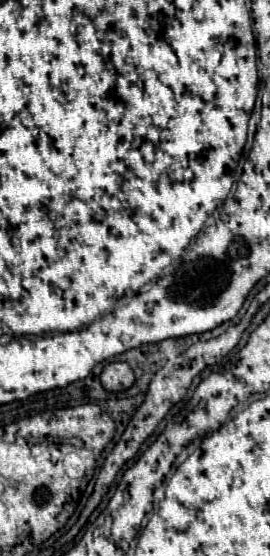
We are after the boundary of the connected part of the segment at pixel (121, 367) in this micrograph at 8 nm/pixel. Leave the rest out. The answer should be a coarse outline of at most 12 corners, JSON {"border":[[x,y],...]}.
{"border":[[107,363],[101,385],[107,391],[125,391],[135,377],[127,363]]}

